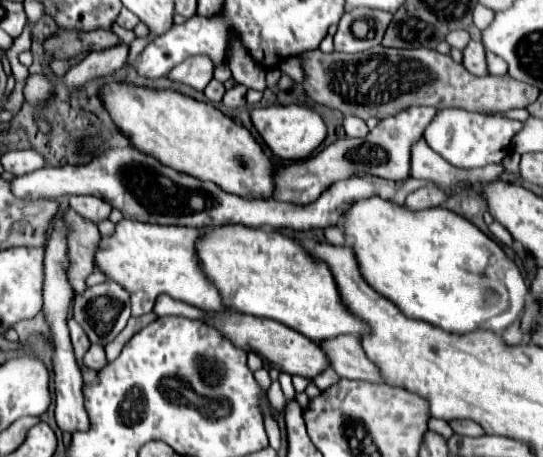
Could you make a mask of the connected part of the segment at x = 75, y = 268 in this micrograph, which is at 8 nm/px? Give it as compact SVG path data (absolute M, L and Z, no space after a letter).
M69 209L65 219L73 225L73 231L69 233L69 279L73 289L81 295L87 289L87 277L97 271L95 251L99 249L101 235L97 231L97 225L85 221L73 209Z

